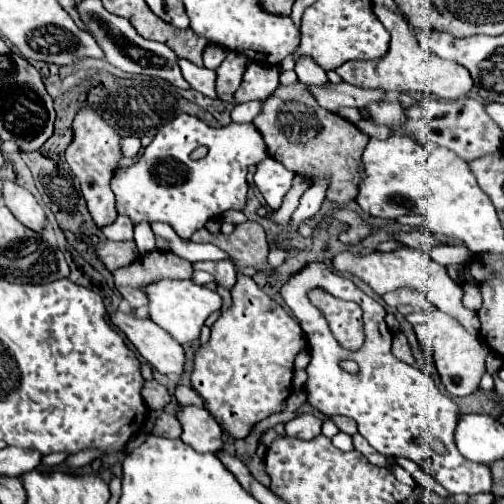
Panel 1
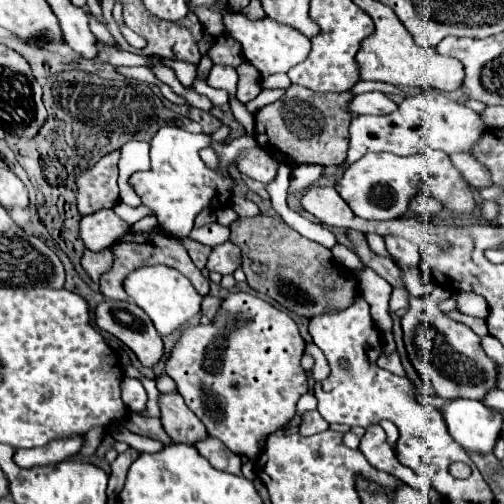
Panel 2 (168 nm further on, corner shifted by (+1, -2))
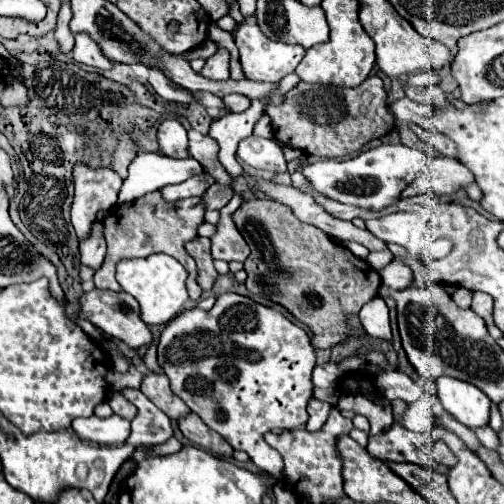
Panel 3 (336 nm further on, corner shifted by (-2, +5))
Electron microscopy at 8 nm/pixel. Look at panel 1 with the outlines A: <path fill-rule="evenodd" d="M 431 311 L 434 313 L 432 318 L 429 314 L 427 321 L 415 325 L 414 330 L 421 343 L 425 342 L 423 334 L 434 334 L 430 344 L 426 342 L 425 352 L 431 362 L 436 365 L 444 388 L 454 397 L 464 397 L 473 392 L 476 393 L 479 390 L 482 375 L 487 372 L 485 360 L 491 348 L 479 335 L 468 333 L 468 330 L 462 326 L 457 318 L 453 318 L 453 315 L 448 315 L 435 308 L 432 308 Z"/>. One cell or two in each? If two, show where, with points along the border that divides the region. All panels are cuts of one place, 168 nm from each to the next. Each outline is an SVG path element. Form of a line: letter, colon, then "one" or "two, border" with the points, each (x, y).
A: one

